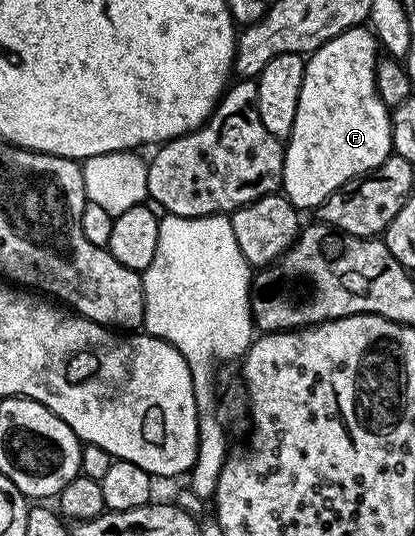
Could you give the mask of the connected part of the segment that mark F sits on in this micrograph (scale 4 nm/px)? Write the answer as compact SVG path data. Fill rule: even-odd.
M366 25L354 26L341 36L333 36L306 59L303 67L301 96L297 100L297 116L293 120L291 137L286 139L283 152L282 193L297 208L317 208L341 184L357 175L377 168L391 157L391 116L389 107L379 98L375 87L375 64L381 47Z

